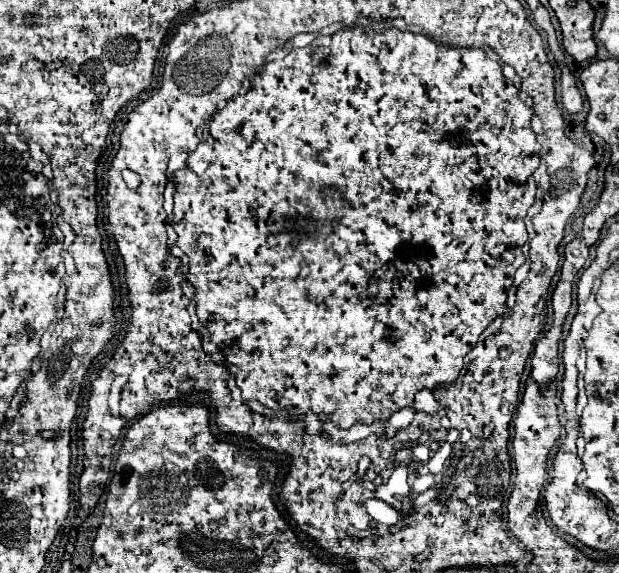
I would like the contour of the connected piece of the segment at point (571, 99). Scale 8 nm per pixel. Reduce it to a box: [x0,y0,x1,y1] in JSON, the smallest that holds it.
[562,65,584,113]

